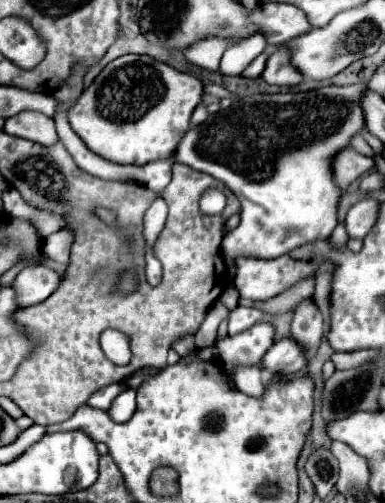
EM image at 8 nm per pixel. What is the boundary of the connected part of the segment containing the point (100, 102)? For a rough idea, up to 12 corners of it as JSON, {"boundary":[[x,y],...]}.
{"boundary":[[122,55],[68,121],[122,165],[168,157],[204,83]]}

